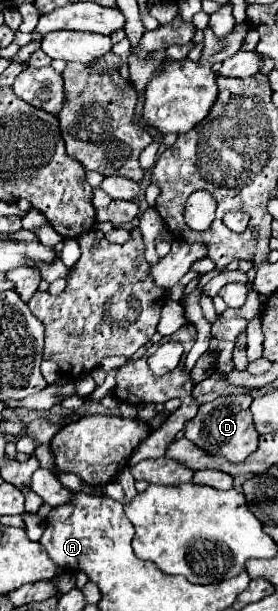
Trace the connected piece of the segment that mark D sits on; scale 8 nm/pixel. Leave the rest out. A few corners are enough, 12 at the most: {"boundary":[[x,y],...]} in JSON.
{"boundary":[[250,394],[200,406],[184,436],[242,462],[258,448]]}

